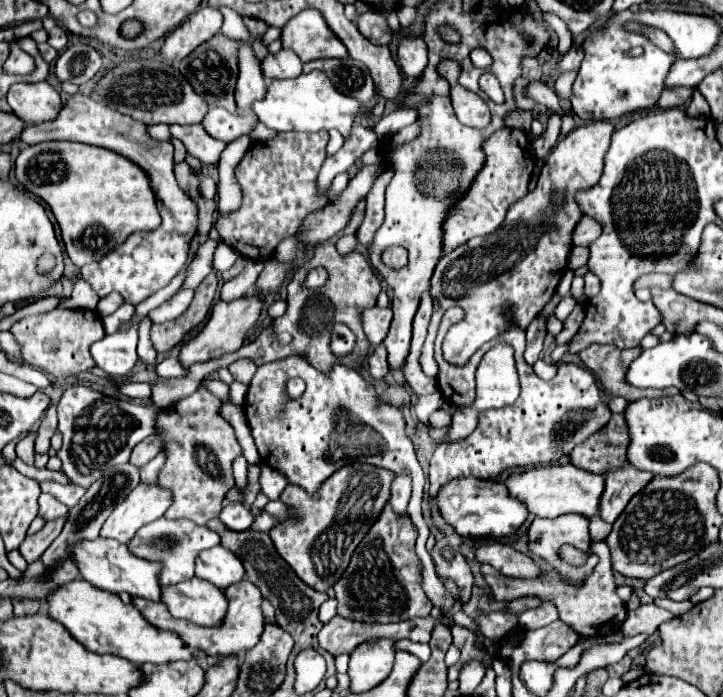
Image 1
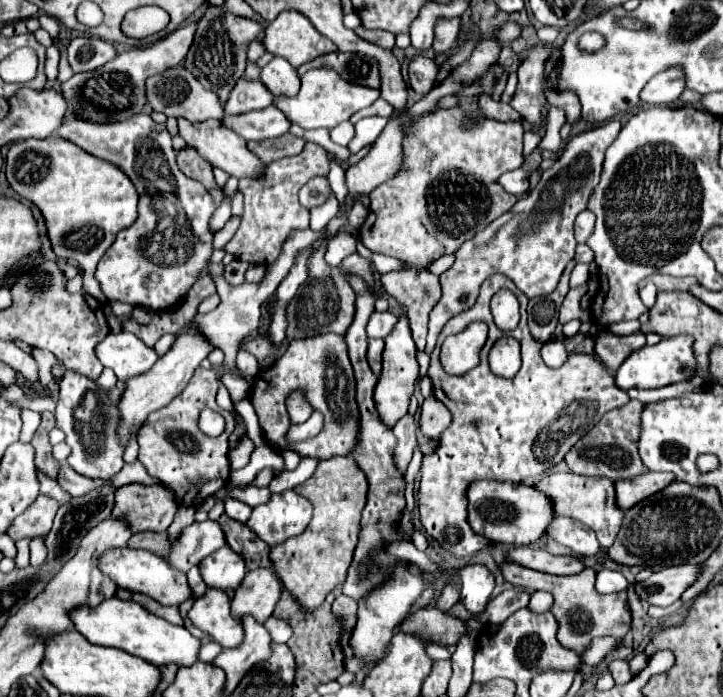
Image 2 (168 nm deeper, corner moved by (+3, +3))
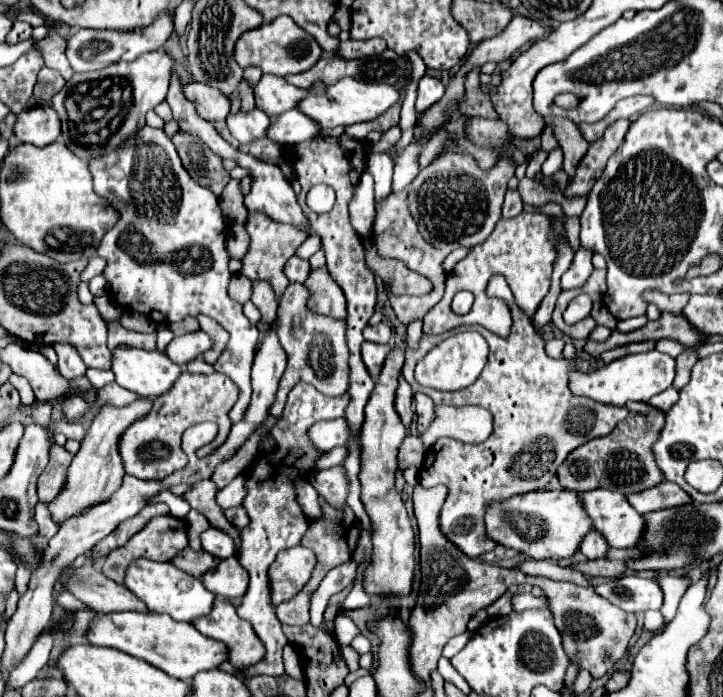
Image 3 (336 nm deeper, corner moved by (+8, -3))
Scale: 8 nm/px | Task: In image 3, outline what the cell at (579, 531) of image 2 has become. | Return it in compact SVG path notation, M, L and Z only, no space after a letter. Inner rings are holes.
M590 531L584 541L580 541L580 553L586 559L602 559L608 551L608 543L604 541L604 537L596 531Z

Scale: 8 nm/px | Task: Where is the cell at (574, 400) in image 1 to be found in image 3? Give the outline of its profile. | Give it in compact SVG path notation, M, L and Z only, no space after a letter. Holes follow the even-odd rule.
M492 277L492 281L488 281L486 293L488 297L504 299L512 311L514 325L512 333L506 339L500 339L482 325L462 325L442 335L422 335L418 351L406 349L406 363L402 369L404 379L412 385L412 389L426 393L434 401L434 405L480 405L494 417L494 431L480 445L466 445L454 439L436 441L434 447L426 453L418 477L420 485L424 485L426 489L436 485L448 487L448 497L440 511L440 531L444 533L444 537L448 537L450 543L454 543L472 559L478 559L482 553L488 553L496 547L496 543L488 539L484 531L484 509L488 501L542 489L556 475L558 465L572 449L594 437L608 435L628 415L626 407L616 409L616 405L600 405L590 397L576 397L574 393L570 393L570 371L580 369L582 373L588 373L590 363L584 357L572 361L550 359L544 353L542 335L532 327L532 319L528 319L526 313L520 313L504 277ZM460 331L478 331L490 345L486 366L476 383L460 391L420 387L414 379L416 363L434 345ZM546 449L550 457L540 457L540 453L546 453Z

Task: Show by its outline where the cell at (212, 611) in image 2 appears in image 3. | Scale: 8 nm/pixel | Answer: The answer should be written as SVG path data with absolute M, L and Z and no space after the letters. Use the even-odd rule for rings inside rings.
M216 599L216 609L192 625L206 637L224 641L228 645L228 661L234 667L258 663L264 657L264 647L256 637L252 625L236 615L236 609L226 599Z

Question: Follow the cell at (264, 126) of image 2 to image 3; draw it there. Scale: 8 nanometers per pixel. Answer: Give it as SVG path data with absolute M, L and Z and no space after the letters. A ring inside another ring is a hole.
M296 109L272 119L272 123L268 125L268 133L266 133L268 139L280 145L296 145L316 135L320 135L320 127Z

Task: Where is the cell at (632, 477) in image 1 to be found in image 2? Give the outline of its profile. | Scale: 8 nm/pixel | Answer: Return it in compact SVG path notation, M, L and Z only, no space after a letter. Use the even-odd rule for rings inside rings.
M647 471L645 475L639 475L637 479L621 479L615 483L617 503L621 503L621 507L629 509L629 507L637 505L639 501L663 491L673 481L675 481L675 475L655 473L655 471Z

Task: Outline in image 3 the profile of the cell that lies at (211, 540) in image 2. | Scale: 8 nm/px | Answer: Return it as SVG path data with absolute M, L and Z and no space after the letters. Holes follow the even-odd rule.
M208 527L206 531L200 533L200 541L202 541L202 549L218 559L226 559L230 555L234 555L234 543L232 539L222 533L216 527Z

